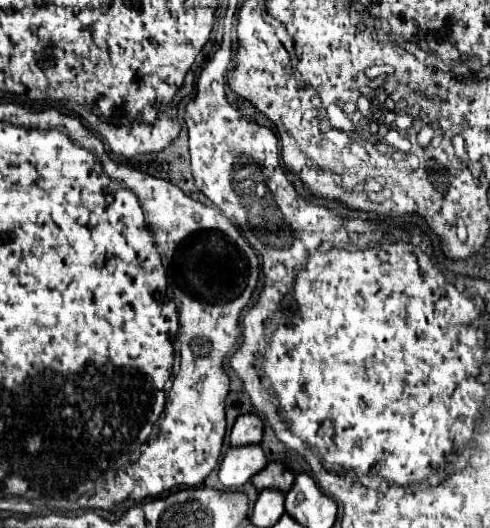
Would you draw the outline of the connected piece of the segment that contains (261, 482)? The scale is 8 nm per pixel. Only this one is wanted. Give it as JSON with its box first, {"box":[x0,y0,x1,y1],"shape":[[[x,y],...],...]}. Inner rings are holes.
{"box":[252,461,294,493],"shape":[[[270,461],[260,473],[252,477],[252,483],[258,491],[272,487],[272,489],[280,489],[286,493],[294,483],[294,471],[282,465],[280,461]]]}

